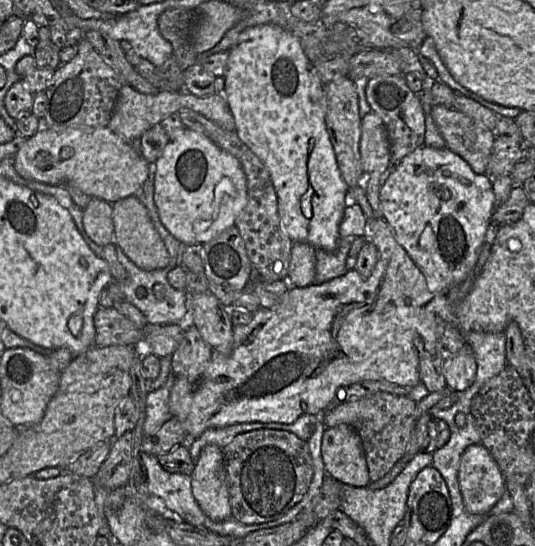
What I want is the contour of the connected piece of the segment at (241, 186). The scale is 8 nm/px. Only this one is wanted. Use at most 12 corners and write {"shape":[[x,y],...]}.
{"shape":[[185,128],[155,163],[161,223],[188,245],[247,204],[240,162]]}

